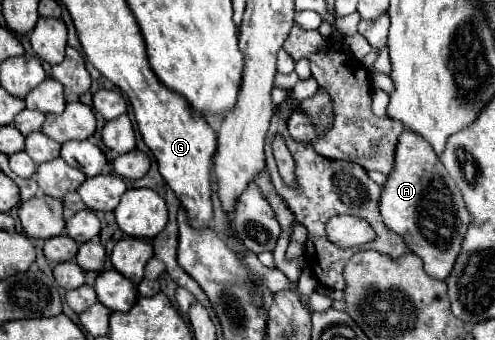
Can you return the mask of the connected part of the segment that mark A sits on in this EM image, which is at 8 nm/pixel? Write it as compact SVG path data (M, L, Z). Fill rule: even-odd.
M403 131L395 149L395 165L387 175L387 181L379 197L379 213L389 231L403 237L409 249L423 259L425 271L445 281L457 249L461 247L461 237L465 227L469 227L469 213L461 201L461 193L449 173L441 167L439 157L417 137L417 133Z

